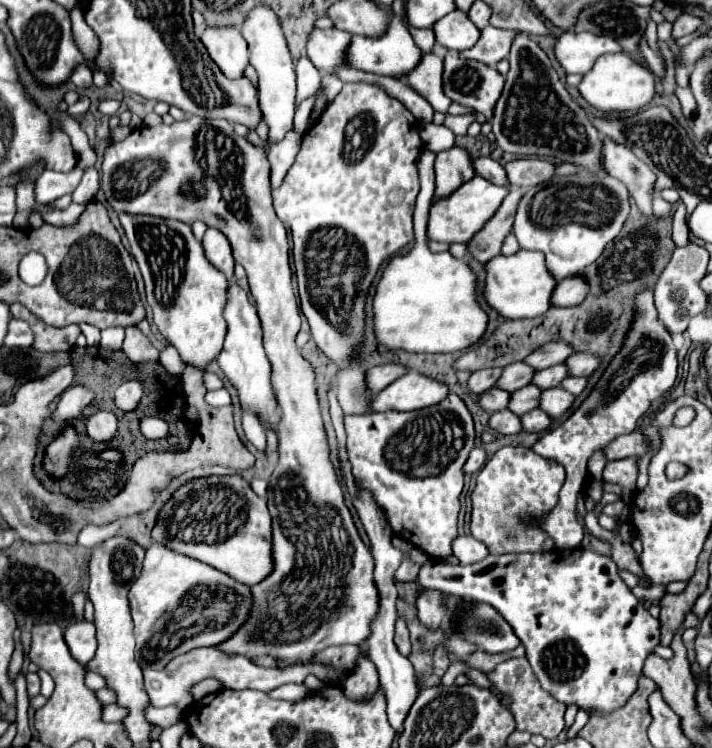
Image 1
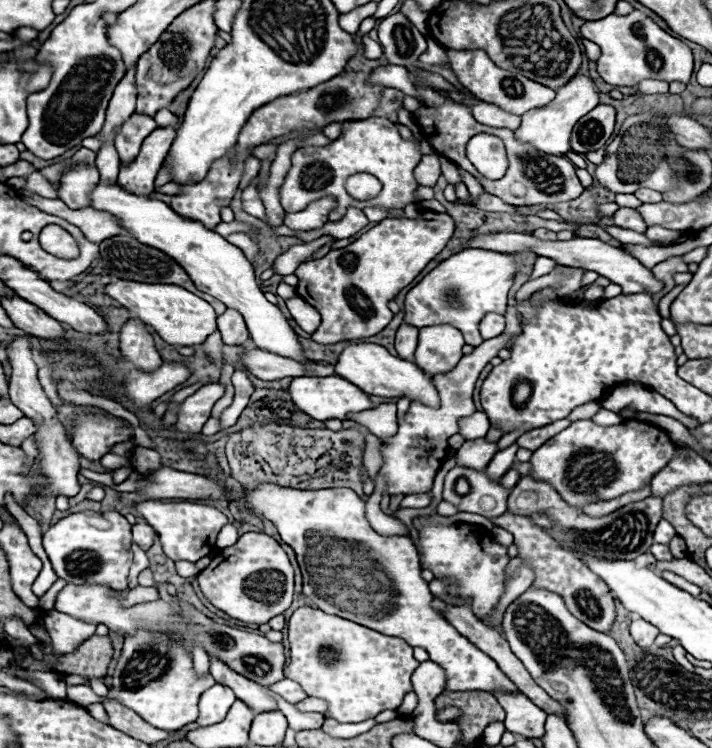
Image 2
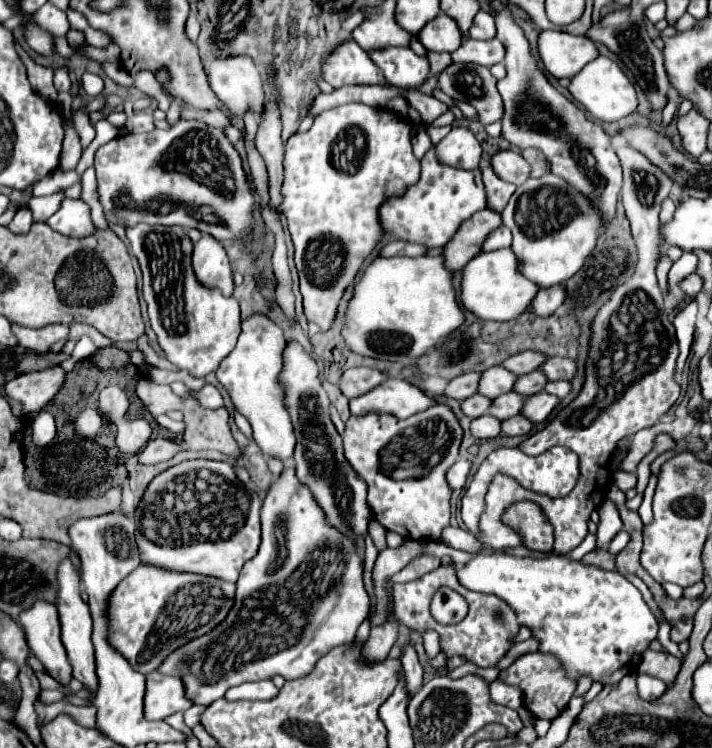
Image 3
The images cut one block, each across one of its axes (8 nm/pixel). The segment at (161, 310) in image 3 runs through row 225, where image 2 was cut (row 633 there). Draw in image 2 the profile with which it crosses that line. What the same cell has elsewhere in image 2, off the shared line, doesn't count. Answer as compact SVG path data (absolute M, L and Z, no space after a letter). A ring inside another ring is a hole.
M138 630L136 636L130 636L128 640L124 640L124 648L114 668L108 696L100 698L94 694L94 690L88 684L78 684L70 686L68 698L80 706L116 700L124 704L126 708L134 710L138 716L142 716L148 724L160 730L174 732L190 722L196 722L198 698L208 686L214 686L214 684L216 680L210 674L196 676L196 672L192 670L190 652L184 650L180 642L170 640L158 632L148 634L146 630Z

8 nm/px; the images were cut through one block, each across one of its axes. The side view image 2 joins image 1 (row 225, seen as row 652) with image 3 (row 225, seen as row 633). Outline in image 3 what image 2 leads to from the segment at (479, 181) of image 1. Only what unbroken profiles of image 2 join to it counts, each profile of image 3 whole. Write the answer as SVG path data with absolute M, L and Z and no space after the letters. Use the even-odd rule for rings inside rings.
M434 146L424 154L420 164L420 180L408 186L404 194L388 196L378 208L378 220L386 238L406 240L426 248L442 248L452 238L460 222L486 208L482 170L462 170L438 162Z

